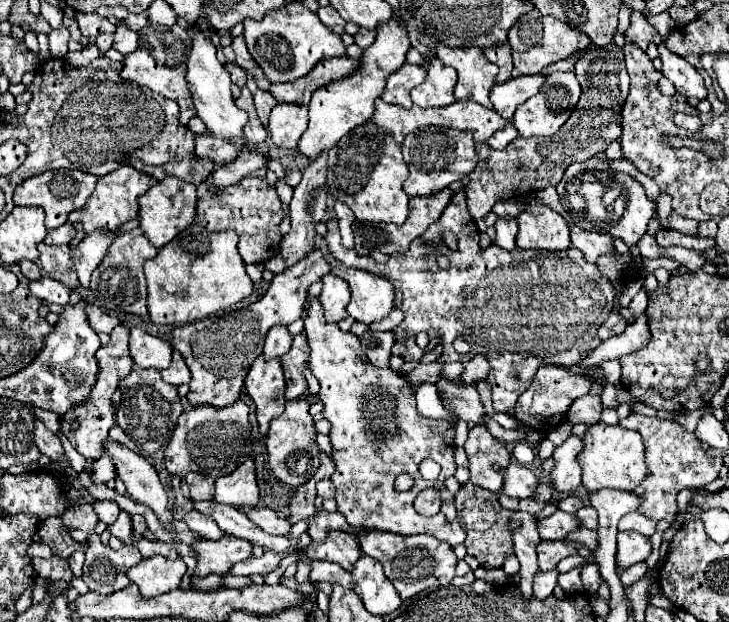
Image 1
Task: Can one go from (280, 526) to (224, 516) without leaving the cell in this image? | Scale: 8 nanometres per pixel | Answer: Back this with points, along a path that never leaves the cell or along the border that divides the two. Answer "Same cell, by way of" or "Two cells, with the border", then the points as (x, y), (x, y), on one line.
Two cells, with the border (242, 509), (248, 516), (248, 519), (251, 519), (254, 525), (263, 529), (268, 535), (285, 536)

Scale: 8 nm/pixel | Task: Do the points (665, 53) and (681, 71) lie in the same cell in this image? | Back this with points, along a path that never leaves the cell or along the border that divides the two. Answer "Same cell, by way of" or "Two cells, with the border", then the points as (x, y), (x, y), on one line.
Same cell, by way of (683, 68)

